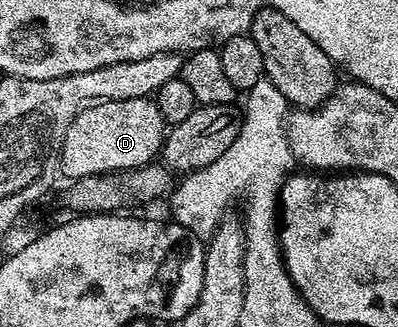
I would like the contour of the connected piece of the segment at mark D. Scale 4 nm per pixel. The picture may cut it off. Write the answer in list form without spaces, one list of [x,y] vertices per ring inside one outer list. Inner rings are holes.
[[[153,99],[100,100],[83,107],[60,145],[60,168],[70,178],[143,168],[162,151],[164,121]]]

